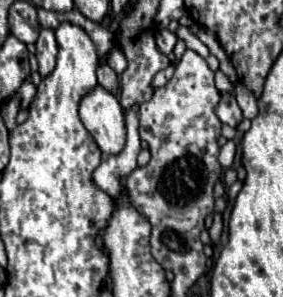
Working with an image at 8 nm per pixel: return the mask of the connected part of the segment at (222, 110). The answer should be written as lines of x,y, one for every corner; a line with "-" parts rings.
221,93
221,101
215,107
215,113
223,123
227,123
231,127
237,127
237,123
243,119
241,109
235,101
235,95
231,95
231,93

